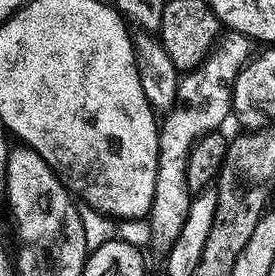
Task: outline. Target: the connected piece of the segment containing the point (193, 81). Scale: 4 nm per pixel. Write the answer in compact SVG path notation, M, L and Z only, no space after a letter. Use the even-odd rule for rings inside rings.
M227 31L214 42L213 48L204 56L202 64L194 69L184 72L179 78L179 86L176 89L175 103L168 109L159 125L159 154L157 155L157 187L153 191L153 203L149 214L150 248L155 248L159 255L166 255L177 243L177 235L181 233L181 226L185 221L185 215L191 206L192 193L187 190L185 183L185 163L192 145L205 136L206 133L214 133L220 128L226 117L232 116L231 84L235 81L236 74L243 66L247 58L252 54L253 42L243 33Z

